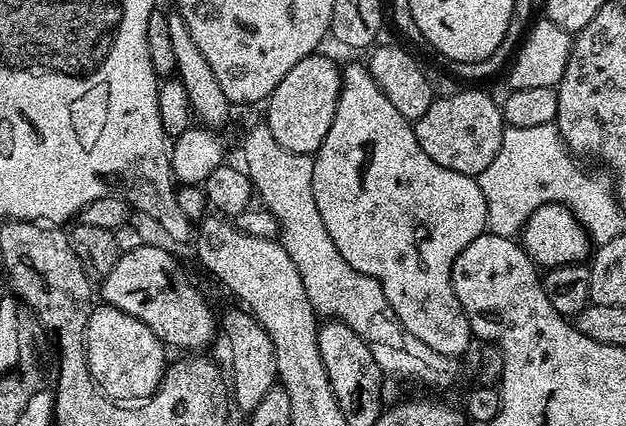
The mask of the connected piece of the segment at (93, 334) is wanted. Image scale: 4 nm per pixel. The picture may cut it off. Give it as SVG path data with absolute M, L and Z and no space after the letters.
M101 303L88 313L85 330L85 350L88 353L88 373L97 388L113 402L143 402L152 396L164 376L165 345L160 343L150 326L138 322L130 314Z

